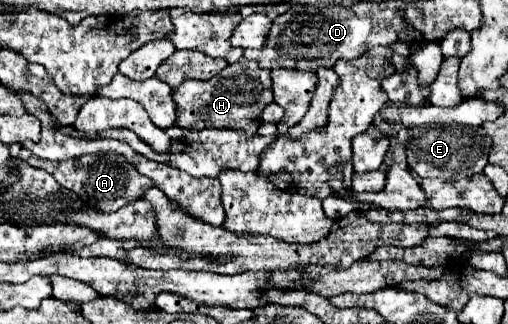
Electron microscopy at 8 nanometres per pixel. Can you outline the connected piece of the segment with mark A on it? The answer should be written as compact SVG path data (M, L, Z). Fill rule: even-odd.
M20 148L18 158L22 158L24 162L28 162L34 168L42 168L42 170L50 172L64 188L76 192L86 204L90 204L92 208L102 210L102 212L114 212L114 210L122 208L124 204L138 200L142 196L142 192L148 186L152 186L150 178L142 176L130 162L126 162L122 156L118 156L114 152L86 154L80 158L66 160L66 162L48 162L38 156L32 156L32 152L28 152L26 148Z

